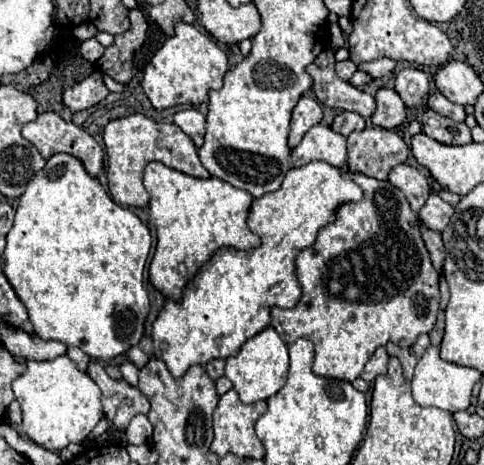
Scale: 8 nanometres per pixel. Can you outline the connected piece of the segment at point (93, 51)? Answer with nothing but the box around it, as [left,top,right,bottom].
[79,38,105,62]

